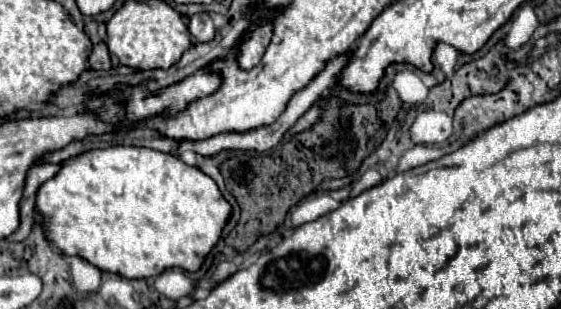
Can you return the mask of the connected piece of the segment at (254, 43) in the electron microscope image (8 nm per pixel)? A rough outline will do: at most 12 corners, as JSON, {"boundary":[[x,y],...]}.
{"boundary":[[260,22],[240,44],[240,68],[256,66],[270,42],[272,26]]}

